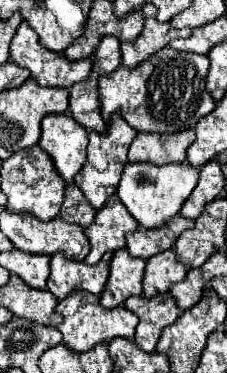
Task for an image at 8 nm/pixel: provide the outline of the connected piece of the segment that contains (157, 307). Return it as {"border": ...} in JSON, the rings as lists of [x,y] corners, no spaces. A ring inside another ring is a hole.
{"border":[[[158,294],[154,298],[130,296],[124,302],[124,306],[140,318],[134,340],[136,340],[136,346],[146,352],[156,350],[162,330],[166,326],[172,326],[180,316],[180,310],[170,294]]]}

